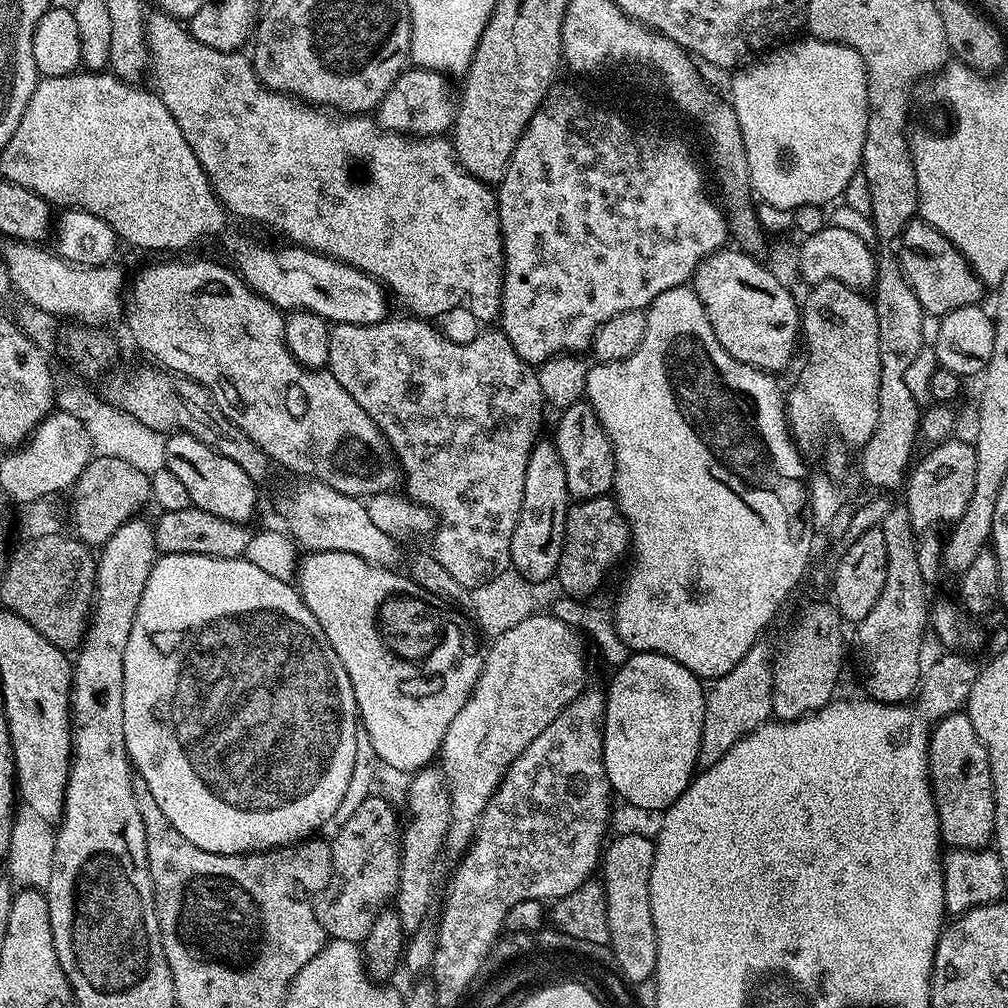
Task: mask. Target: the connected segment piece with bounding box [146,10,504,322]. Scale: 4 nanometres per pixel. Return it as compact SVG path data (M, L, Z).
M152 10L147 13L150 68L153 73L156 71L154 88L166 110L174 114L178 130L182 130L190 150L194 150L198 162L204 167L216 197L233 217L241 216L244 220L265 224L266 227L281 232L288 239L285 241L293 245L311 248L314 252L341 260L344 264L373 276L385 289L390 290L395 303L397 300L408 311L405 313L409 317L432 322L437 319L435 316L444 316L455 308L465 308L476 320L495 321L499 317L500 299L504 289L504 235L500 232L500 210L496 206L496 192L462 167L456 158L456 149L453 148L451 139L444 136L409 136L402 132L390 132L381 128L375 119L367 115L341 114L335 110L325 110L323 107L293 98L286 92L275 92L258 78L251 59L245 53L243 56L243 51L223 52L214 50L214 46L202 46L192 37L191 31L180 24L183 23L167 12Z

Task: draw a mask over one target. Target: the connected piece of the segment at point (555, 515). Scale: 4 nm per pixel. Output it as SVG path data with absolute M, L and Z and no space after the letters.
M537 439L530 450L530 462L526 466L526 486L522 494L522 510L514 526L510 542L511 567L528 581L551 581L556 575L558 558L564 545L566 514L570 497L566 486L566 470L562 470L562 458L551 439Z

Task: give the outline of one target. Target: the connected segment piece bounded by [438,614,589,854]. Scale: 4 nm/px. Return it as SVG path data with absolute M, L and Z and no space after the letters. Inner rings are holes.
M533 614L525 618L524 621L518 622L516 626L511 626L510 630L506 630L504 634L493 639L487 645L486 651L483 653L484 669L480 671L480 677L476 683L476 688L470 694L470 698L466 702L466 706L462 706L462 710L458 710L458 718L454 718L454 722L450 722L450 730L446 730L446 738L440 747L438 757L438 767L444 773L444 779L448 782L448 797L452 803L452 821L448 827L448 838L446 841L447 851L460 854L467 849L472 843L472 835L476 833L476 824L480 821L482 810L486 810L486 806L490 802L490 798L496 793L496 787L500 785L502 778L508 773L508 768L519 758L522 750L526 750L526 746L530 746L530 742L534 742L534 738L538 738L538 734L542 734L542 730L546 730L546 726L550 726L550 722L554 722L554 718L558 718L558 714L562 714L562 710L571 700L579 696L585 691L588 680L588 668L584 665L584 648L580 645L581 637L578 635L577 629L568 624L564 624L558 617L551 614Z

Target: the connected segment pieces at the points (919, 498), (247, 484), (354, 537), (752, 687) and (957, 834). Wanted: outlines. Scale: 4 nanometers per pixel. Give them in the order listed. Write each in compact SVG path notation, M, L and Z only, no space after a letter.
M949 438L931 447L920 465L916 464L907 477L902 503L909 508L910 522L916 534L928 532L939 524L955 524L958 518L962 518L962 510L966 510L970 494L974 494L976 450L969 441L967 444L964 440L956 439Z
M185 432L171 433L165 442L164 467L185 484L193 508L201 508L210 514L218 514L218 518L239 524L251 521L251 516L255 514L257 481L252 480L238 462L230 462L230 458L218 454L218 450L206 442Z
M304 478L299 483L292 496L281 498L280 512L284 515L285 522L292 527L292 530L290 529L292 540L301 549L308 552L358 554L358 558L371 564L378 564L381 568L392 568L388 560L392 560L392 556L402 556L397 542L370 522L363 499L342 494L317 480Z
M757 642L742 662L738 662L729 674L722 675L707 691L704 702L702 742L699 744L697 765L706 769L718 762L746 734L767 723L772 713L773 661L763 643Z
M967 711L952 712L936 721L928 742L928 775L932 778L932 797L940 815L940 838L952 850L984 850L996 834L996 803L992 789L992 771L986 746L974 734Z

